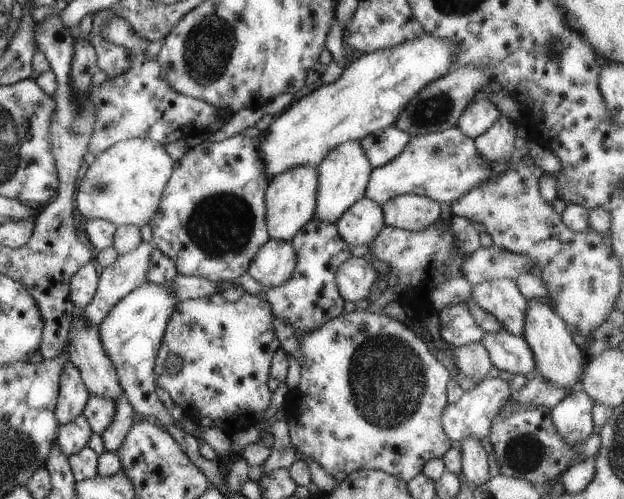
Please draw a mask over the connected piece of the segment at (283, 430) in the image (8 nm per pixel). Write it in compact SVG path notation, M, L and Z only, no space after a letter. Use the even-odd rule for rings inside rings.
M277 418L271 427L273 445L269 449L269 456L261 463L262 475L278 468L289 468L295 460L295 448L290 444L288 426L285 418Z

